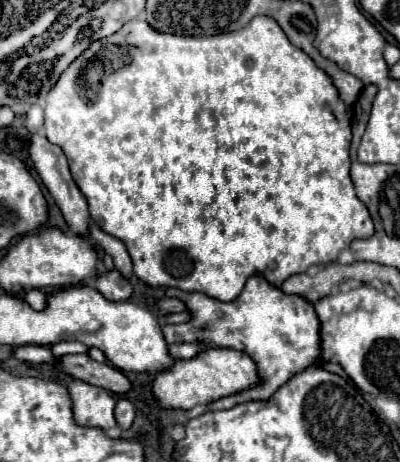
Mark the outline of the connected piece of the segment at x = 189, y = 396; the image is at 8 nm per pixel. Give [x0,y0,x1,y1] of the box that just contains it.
[151,349,257,409]

